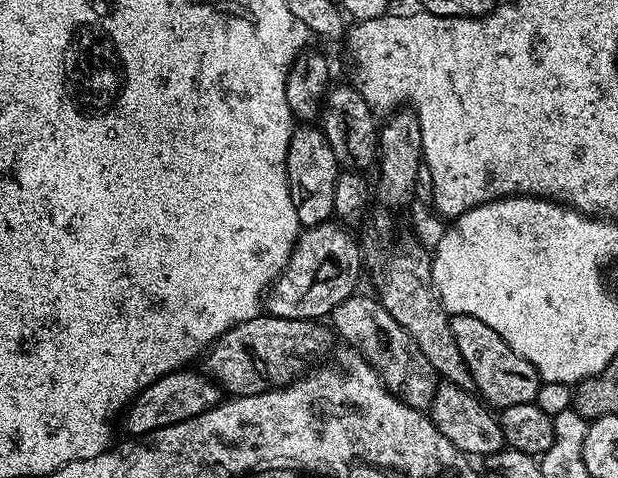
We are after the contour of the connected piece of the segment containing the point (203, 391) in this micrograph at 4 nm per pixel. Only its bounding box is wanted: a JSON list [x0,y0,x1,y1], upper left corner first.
[123,370,223,438]

